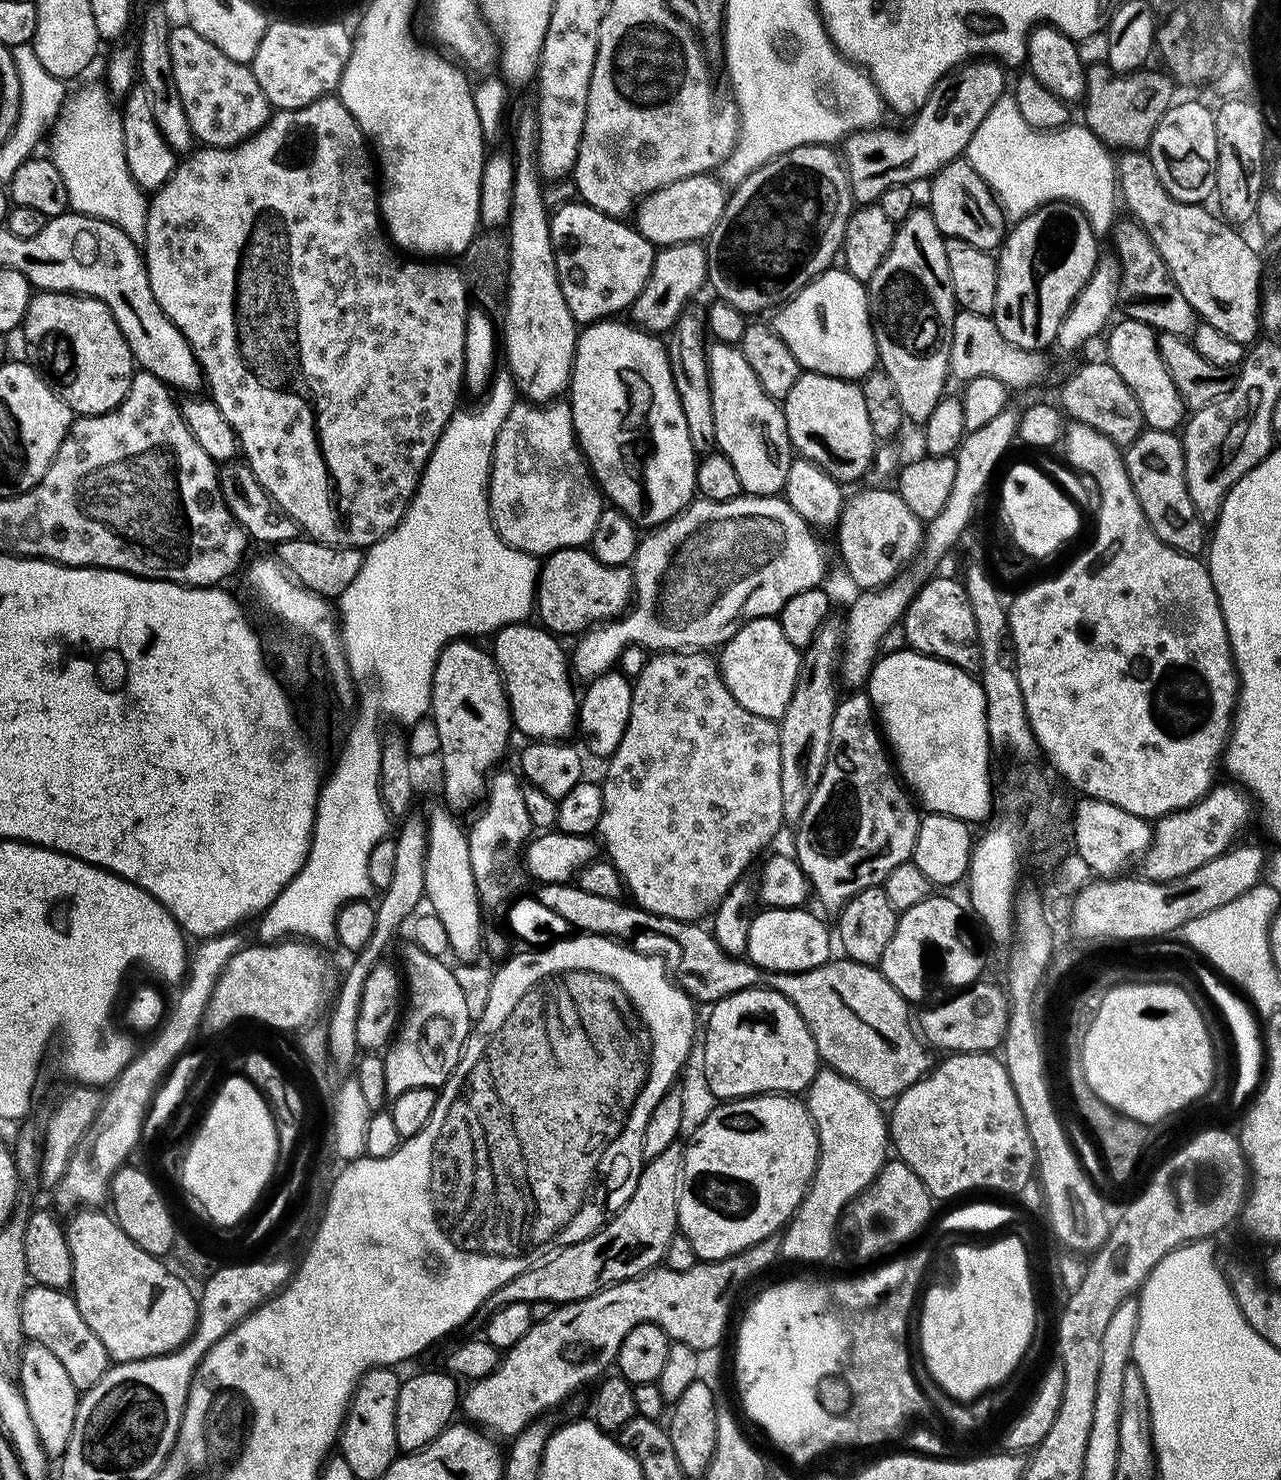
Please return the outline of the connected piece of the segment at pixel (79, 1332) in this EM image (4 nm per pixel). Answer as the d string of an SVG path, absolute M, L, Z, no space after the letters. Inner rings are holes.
M41 1284L29 1287L21 1302L21 1320L25 1337L29 1341L46 1346L70 1374L70 1382L78 1390L94 1386L110 1366L110 1357L106 1346L98 1342L98 1334L86 1326L86 1318L78 1310L76 1301L67 1291L58 1288L47 1288Z

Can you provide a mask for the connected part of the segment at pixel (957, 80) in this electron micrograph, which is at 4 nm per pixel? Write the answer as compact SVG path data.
M973 58L952 69L933 86L928 100L920 111L911 117L912 125L905 132L899 132L896 128L877 126L865 128L863 132L854 132L851 136L844 137L842 159L844 167L848 169L853 201L860 206L879 201L881 194L890 190L890 186L911 185L912 180L927 181L936 175L936 171L943 164L961 159L967 153L968 144L974 138L974 130L982 126L982 118L986 118L986 114L990 114L990 110L994 110L996 103L1006 94L1004 72L1006 72L1005 65L991 58Z

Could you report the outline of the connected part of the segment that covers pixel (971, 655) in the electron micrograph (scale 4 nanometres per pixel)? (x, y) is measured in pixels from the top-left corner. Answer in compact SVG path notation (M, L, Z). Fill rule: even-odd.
M936 574L927 580L904 612L902 625L907 647L913 652L945 660L956 668L972 670L979 665L980 648L976 639L974 612L967 598L967 590L959 579Z

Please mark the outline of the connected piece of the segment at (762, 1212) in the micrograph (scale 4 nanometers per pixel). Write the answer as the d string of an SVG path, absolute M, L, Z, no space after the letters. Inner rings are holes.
M765 1094L762 1096L745 1096L742 1100L729 1100L717 1103L716 1108L706 1118L702 1126L693 1133L684 1148L684 1167L680 1174L680 1186L676 1194L676 1223L678 1231L686 1238L690 1238L690 1246L694 1246L694 1254L701 1261L719 1261L737 1252L747 1252L755 1249L756 1244L763 1242L767 1236L781 1231L798 1211L804 1195L812 1184L816 1163L819 1160L819 1134L816 1132L815 1122L808 1112L805 1101L793 1098L788 1094Z

